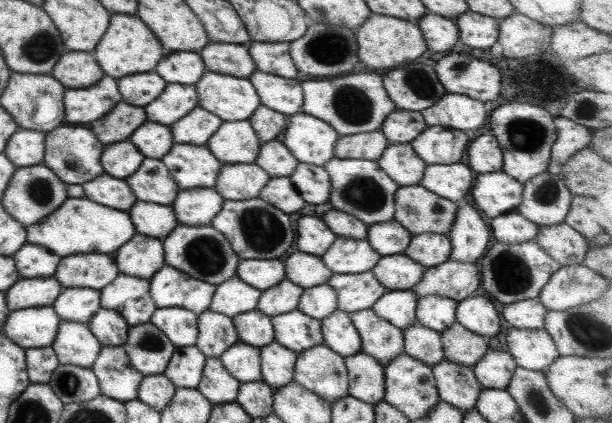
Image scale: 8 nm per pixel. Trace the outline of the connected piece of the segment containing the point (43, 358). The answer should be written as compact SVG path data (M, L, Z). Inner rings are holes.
M49 346L24 349L24 360L28 382L31 384L49 382L51 373L58 365L58 358Z

